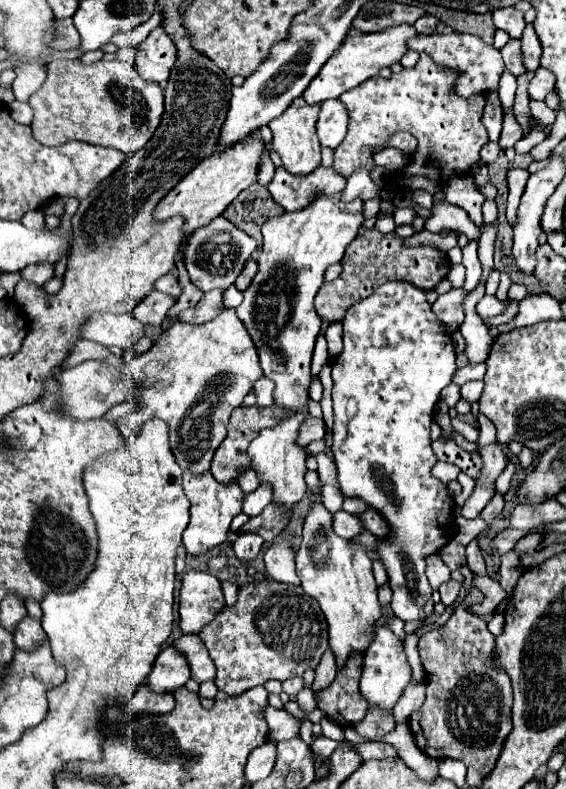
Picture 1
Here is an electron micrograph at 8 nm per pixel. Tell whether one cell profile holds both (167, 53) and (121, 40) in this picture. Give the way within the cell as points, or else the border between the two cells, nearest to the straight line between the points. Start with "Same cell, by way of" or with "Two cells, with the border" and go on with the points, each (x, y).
Two cells, with the border (136, 47), (138, 47), (138, 45), (141, 44), (143, 40), (146, 40), (147, 36), (149, 36), (149, 34), (155, 28), (162, 26)

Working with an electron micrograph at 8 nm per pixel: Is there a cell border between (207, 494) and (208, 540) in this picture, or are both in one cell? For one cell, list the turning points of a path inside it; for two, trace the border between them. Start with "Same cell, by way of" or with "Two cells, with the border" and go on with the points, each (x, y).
Same cell, by way of (214, 518)

